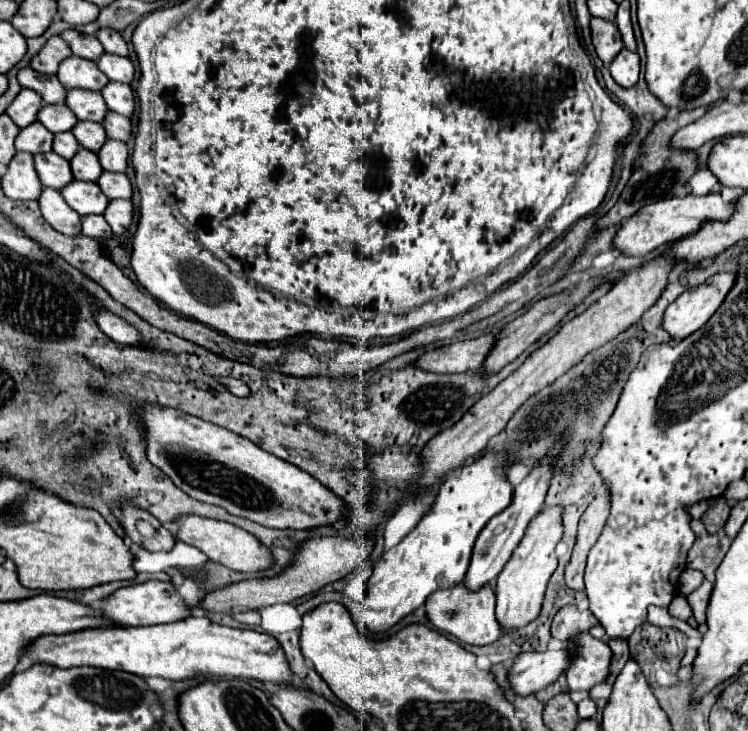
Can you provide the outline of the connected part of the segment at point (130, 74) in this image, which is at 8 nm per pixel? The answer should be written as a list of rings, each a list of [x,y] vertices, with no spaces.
[[[104,52],[98,60],[96,60],[98,68],[108,76],[108,80],[114,82],[124,82],[130,84],[134,78],[134,66],[128,58],[124,56],[110,56],[108,52]]]

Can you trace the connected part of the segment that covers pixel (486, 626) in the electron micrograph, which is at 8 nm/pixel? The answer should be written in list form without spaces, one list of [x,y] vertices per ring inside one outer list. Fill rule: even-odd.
[[[456,584],[454,588],[442,588],[438,592],[432,592],[426,600],[426,616],[438,630],[448,632],[458,640],[474,646],[492,644],[504,634],[504,628],[498,624],[494,608],[496,594],[492,584],[486,584],[486,588],[480,588],[478,592],[470,592],[466,584]]]

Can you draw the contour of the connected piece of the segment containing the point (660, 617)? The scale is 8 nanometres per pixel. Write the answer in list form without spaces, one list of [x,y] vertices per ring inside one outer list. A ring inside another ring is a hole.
[[[658,606],[650,608],[650,612],[648,612],[648,622],[654,624],[654,626],[662,626],[662,628],[664,628],[664,626],[678,628],[678,630],[682,630],[686,636],[702,636],[698,630],[690,628],[686,622],[682,622],[682,620],[678,620],[678,618],[672,618],[672,616],[668,614],[668,610],[658,608]]]

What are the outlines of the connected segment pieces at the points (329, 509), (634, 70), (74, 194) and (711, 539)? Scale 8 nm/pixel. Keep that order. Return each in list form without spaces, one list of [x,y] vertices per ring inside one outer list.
[[[146,406],[140,412],[140,420],[146,426],[148,460],[172,478],[180,490],[200,502],[222,506],[234,516],[282,530],[334,524],[344,514],[342,500],[316,478],[240,434],[162,406]]]
[[[622,48],[610,64],[610,74],[620,86],[624,86],[624,88],[634,86],[638,82],[638,74],[640,74],[640,56],[636,52]]]
[[[72,180],[60,192],[70,208],[74,208],[80,216],[102,214],[106,210],[106,196],[102,196],[98,184],[82,184],[82,180]]]
[[[692,520],[690,526],[696,534],[696,542],[688,552],[688,568],[700,570],[706,576],[706,580],[714,582],[714,572],[724,560],[732,540],[722,530],[710,534],[700,520]]]

